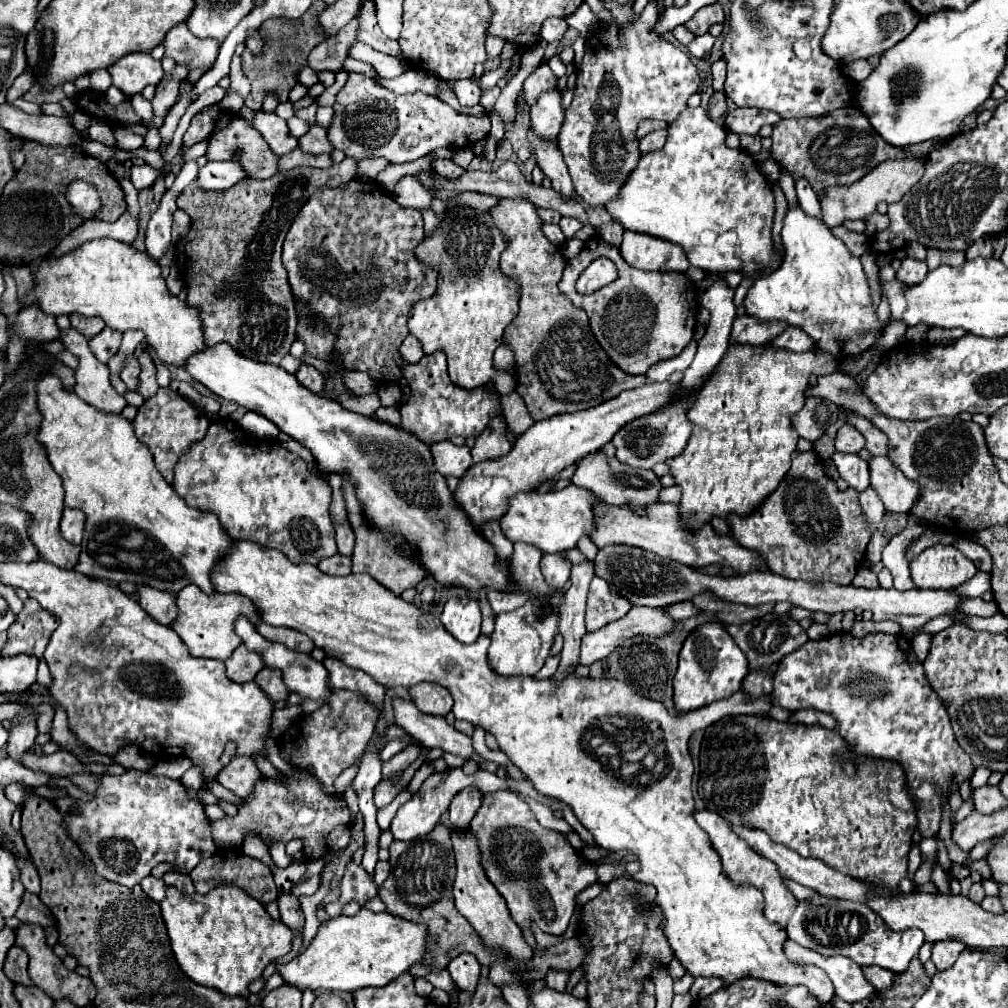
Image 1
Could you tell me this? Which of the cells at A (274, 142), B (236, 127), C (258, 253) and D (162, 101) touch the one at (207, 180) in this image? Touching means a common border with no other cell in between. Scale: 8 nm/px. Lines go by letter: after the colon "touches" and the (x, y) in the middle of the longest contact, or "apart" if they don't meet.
A: apart
B: touches (235, 161)
C: touches (219, 189)
D: apart

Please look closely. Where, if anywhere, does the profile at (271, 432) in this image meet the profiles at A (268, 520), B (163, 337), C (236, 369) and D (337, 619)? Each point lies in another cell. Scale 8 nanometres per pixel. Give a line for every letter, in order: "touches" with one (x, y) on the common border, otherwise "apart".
A: touches (254, 434)
B: apart
C: touches (266, 418)
D: apart

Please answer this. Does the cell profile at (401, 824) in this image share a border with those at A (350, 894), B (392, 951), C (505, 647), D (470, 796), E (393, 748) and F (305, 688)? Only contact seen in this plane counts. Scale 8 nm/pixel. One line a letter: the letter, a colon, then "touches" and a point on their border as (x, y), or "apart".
A: apart
B: apart
C: apart
D: touches (462, 790)
E: apart
F: apart

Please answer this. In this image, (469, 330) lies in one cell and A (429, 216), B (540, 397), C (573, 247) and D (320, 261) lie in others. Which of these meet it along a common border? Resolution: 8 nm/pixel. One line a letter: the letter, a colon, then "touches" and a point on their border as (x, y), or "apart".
A: touches (435, 229)
B: touches (504, 274)
C: apart
D: touches (435, 288)

